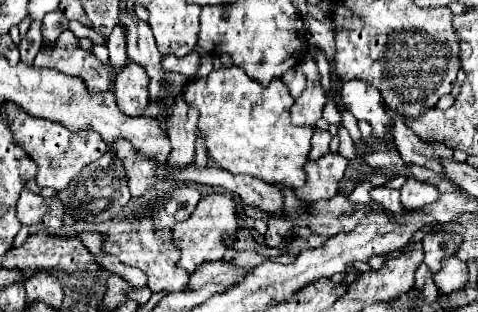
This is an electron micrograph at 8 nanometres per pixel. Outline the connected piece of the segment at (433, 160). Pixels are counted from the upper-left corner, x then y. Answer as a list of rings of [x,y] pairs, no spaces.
[[[390,112],[390,116],[394,118],[394,130],[392,130],[392,138],[394,144],[402,156],[402,160],[406,164],[418,164],[424,166],[440,176],[444,176],[442,170],[442,160],[450,160],[452,158],[452,150],[446,148],[444,144],[428,144],[424,140],[420,140],[406,124],[404,120]]]

